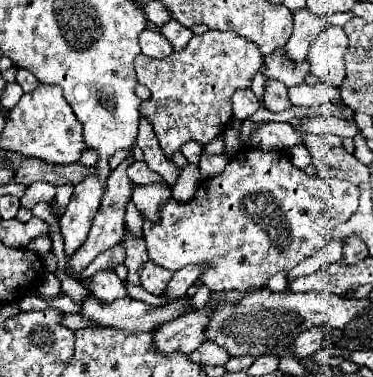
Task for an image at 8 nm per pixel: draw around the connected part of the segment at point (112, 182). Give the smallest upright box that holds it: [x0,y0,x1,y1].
[67,156,133,278]

